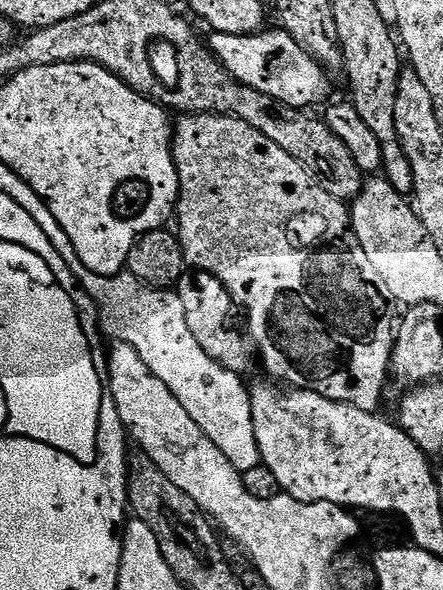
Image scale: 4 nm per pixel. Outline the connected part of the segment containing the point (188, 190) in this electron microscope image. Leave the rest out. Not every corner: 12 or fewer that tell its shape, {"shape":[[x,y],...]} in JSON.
{"shape":[[235,117],[176,121],[176,236],[273,380],[377,414],[345,204]]}

